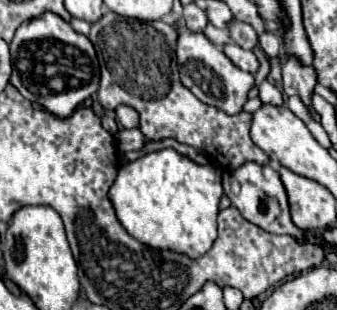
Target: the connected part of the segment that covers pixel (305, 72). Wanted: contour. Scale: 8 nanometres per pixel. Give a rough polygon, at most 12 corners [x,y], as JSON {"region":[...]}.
{"region":[[288,57],[282,67],[284,93],[310,107],[316,85],[312,67]]}

